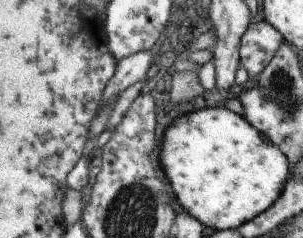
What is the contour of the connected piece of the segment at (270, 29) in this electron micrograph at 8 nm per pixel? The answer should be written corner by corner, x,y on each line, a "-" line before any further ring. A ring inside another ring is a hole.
268,21
250,24
239,46
241,63
249,77
258,76
266,68
284,41
283,36

